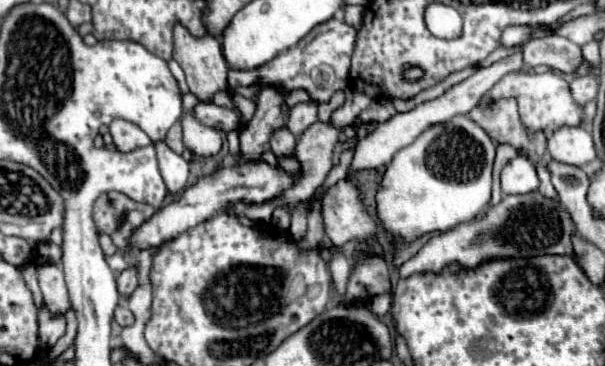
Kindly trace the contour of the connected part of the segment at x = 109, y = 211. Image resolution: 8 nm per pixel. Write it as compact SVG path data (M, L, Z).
M110 191L102 193L94 203L94 223L98 229L108 233L122 253L130 253L128 237L154 213L152 205L136 203L124 193Z

